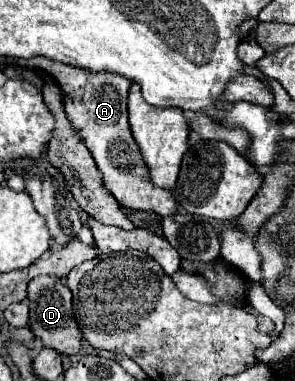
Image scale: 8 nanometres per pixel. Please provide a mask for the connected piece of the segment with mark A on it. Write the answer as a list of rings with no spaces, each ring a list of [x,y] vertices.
[[[53,63],[53,77],[63,91],[63,105],[67,119],[91,151],[101,175],[103,185],[117,199],[119,205],[129,209],[155,211],[159,215],[173,215],[175,201],[171,191],[159,189],[149,181],[145,163],[141,159],[139,147],[131,135],[127,123],[127,93],[131,87],[129,79],[111,73],[89,73],[77,67],[67,67],[65,63]]]

